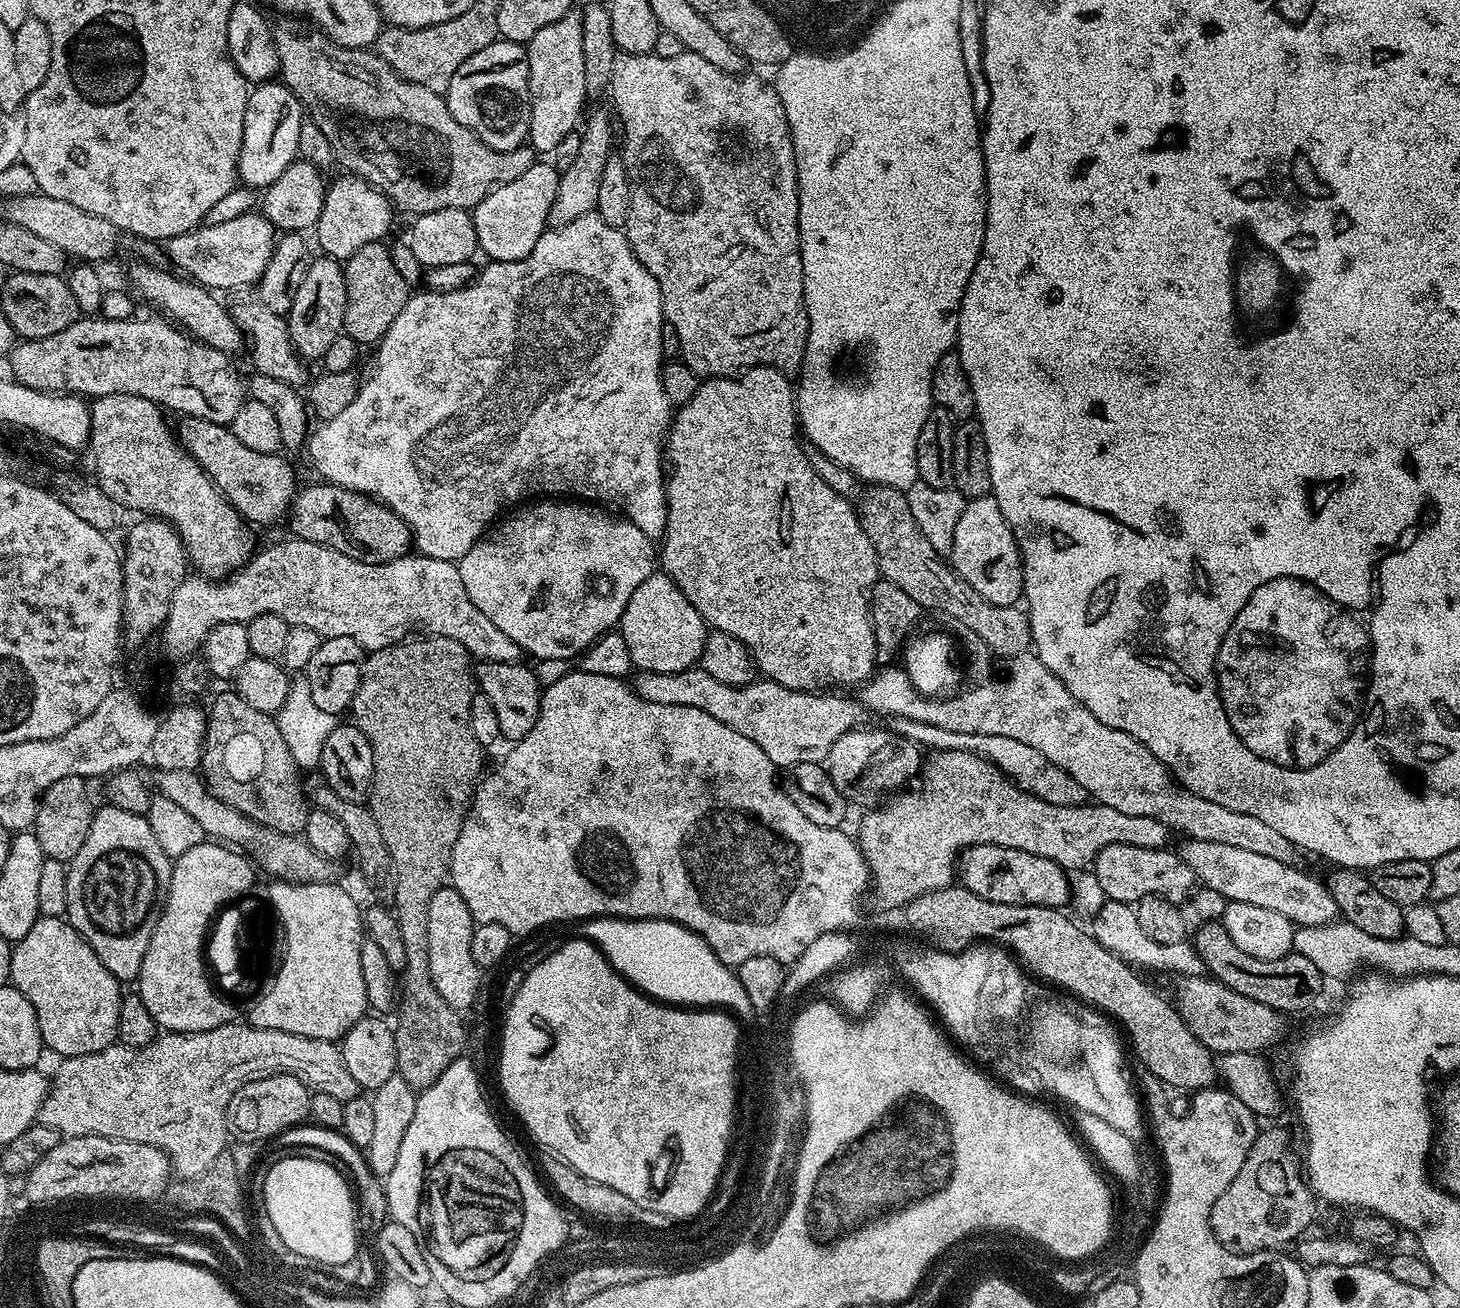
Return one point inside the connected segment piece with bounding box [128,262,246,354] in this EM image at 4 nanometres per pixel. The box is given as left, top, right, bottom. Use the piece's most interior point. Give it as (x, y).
(193, 308)

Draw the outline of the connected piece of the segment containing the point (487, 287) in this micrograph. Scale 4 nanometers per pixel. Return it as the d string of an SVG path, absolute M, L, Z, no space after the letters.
M596 211L582 214L582 218L574 218L574 222L566 222L566 226L545 230L538 242L534 242L534 250L530 250L524 260L498 260L485 265L481 272L479 269L475 273L472 283L462 290L420 290L417 296L416 293L409 295L406 306L402 306L402 314L390 322L390 330L386 330L378 342L376 365L368 381L364 380L359 385L356 397L342 414L323 421L319 425L321 428L317 432L315 429L308 438L306 453L313 470L320 475L317 477L325 484L337 484L351 492L365 493L397 512L412 531L415 551L439 560L458 562L489 531L490 525L505 509L529 498L540 497L575 498L580 502L607 506L638 526L638 530L642 530L642 534L652 541L659 541L666 530L668 509L664 489L664 441L668 425L672 423L674 406L666 398L660 378L662 361L665 359L666 321L662 294L654 274L650 274L650 270L638 262L627 235L621 229L602 222Z

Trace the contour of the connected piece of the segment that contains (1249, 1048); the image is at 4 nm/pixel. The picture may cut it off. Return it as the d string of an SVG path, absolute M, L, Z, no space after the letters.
M1177 975L1176 996L1174 1003L1182 1022L1190 1026L1194 1038L1202 1042L1213 1054L1226 1052L1263 1053L1263 1048L1272 1048L1284 1036L1285 1017L1262 1002L1254 1002L1254 998L1246 998L1246 994L1238 994L1227 988L1218 980L1208 975Z

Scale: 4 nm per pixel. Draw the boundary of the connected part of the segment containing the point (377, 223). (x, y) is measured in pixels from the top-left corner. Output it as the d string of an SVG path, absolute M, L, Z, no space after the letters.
M340 174L336 181L327 185L321 217L318 218L314 235L320 243L319 251L339 262L347 262L362 246L385 239L392 224L394 209L392 203L361 176Z

